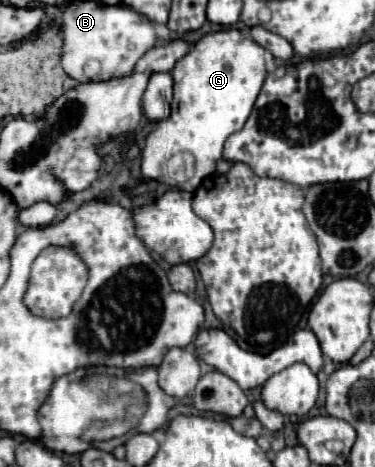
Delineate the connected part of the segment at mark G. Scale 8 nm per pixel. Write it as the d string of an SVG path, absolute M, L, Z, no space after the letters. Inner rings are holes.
M223 30L203 36L189 56L177 60L173 68L173 102L171 116L155 122L155 128L145 140L141 152L141 172L145 178L177 186L187 192L195 192L199 184L215 170L215 162L221 158L225 140L239 132L251 114L257 94L265 82L265 50L239 30ZM177 152L193 154L193 172L185 182L177 182L169 176L169 160Z

